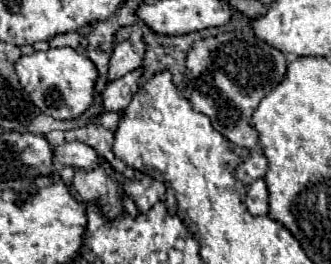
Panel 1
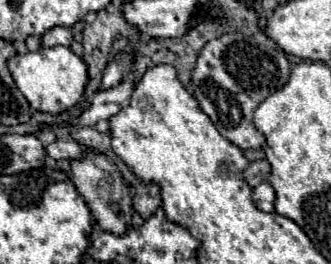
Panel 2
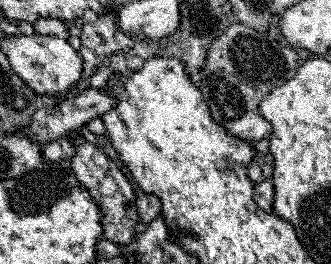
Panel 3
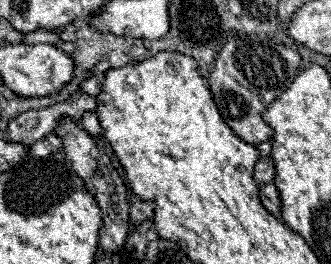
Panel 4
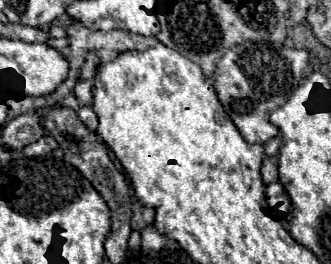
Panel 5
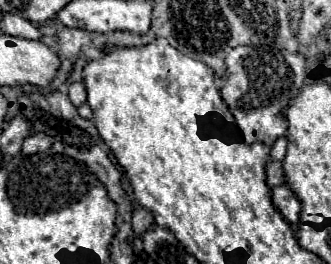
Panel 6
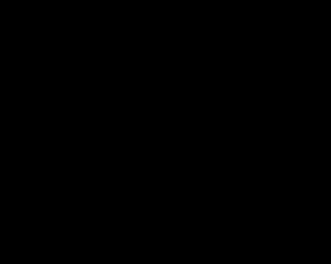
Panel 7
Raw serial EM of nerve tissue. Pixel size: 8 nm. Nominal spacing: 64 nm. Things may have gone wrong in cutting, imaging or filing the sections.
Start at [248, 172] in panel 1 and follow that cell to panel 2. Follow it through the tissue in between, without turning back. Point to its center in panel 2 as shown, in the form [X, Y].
[258, 173]

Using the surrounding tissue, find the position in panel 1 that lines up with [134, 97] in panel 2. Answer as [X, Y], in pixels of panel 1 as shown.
[135, 94]

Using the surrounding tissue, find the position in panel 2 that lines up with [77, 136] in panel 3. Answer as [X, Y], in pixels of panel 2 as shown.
[74, 136]

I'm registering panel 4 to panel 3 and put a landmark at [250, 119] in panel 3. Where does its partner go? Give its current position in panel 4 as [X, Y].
[249, 124]

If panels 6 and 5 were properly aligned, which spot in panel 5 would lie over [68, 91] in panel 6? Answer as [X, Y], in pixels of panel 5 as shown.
[71, 92]

